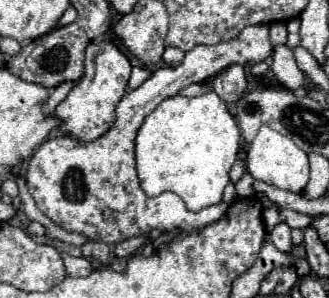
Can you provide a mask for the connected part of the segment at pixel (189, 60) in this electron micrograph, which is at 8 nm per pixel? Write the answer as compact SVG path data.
M268 25L244 27L232 41L216 45L196 45L184 55L180 65L156 69L152 77L146 79L138 89L128 91L116 107L116 121L108 133L90 143L78 141L70 135L46 139L32 155L26 173L26 185L40 211L44 211L44 215L48 215L58 227L82 233L92 241L102 241L108 245L116 245L128 237L146 235L150 229L192 231L218 221L228 209L224 201L194 213L186 209L184 201L176 193L148 197L136 177L134 139L148 113L152 113L166 97L176 95L180 89L192 83L206 81L208 77L234 63L254 65L258 61L264 61L266 57L270 57L270 53L272 43L268 41Z

